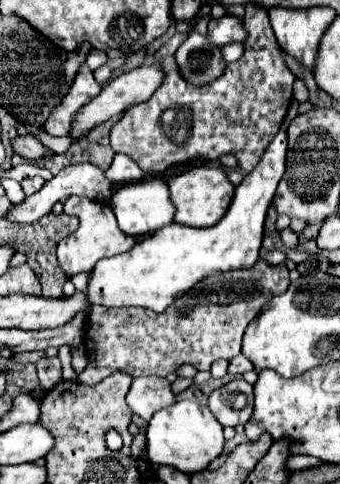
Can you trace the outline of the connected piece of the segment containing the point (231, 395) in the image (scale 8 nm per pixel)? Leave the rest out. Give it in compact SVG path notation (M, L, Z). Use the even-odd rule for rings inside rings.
M237 378L233 382L217 388L209 396L209 410L219 420L221 426L241 424L241 410L235 406L235 400L237 400L239 394L243 394L247 398L247 418L251 418L251 412L253 412L253 386L247 384L243 378Z

